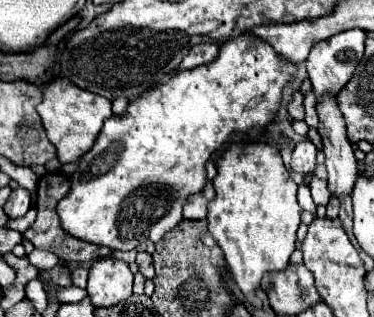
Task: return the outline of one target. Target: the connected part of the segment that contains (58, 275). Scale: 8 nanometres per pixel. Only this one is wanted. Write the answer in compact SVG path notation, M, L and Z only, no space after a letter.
M57 265L49 270L40 270L37 278L41 282L45 282L44 279L46 279L58 286L67 287L72 285L71 274L72 271L67 266Z

